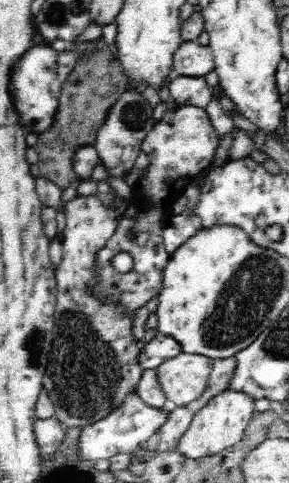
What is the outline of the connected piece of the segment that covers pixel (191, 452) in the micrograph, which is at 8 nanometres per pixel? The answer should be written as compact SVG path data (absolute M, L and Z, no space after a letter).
M226 389L210 400L206 407L194 414L188 429L179 439L177 452L186 460L217 456L226 448L237 444L244 437L246 426L256 412L254 401L243 393L230 392Z

